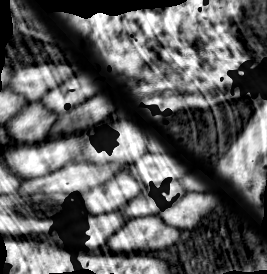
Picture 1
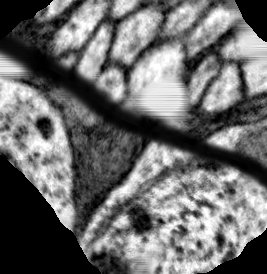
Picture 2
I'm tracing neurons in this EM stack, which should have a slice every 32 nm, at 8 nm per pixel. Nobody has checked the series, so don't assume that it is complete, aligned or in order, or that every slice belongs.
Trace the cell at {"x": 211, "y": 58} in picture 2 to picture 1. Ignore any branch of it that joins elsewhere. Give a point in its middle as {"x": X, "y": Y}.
{"x": 90, "y": 115}

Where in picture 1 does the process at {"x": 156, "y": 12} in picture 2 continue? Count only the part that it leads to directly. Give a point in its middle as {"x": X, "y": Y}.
{"x": 107, "y": 198}

